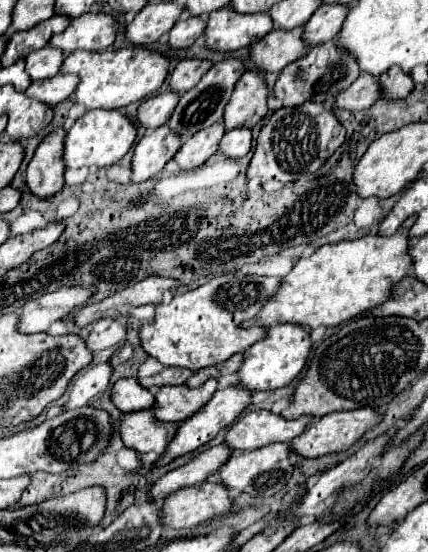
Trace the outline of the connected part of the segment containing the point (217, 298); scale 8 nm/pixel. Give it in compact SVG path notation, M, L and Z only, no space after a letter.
M243 272L217 276L195 290L177 294L169 304L157 304L155 318L139 328L141 348L163 366L199 370L219 364L237 352L245 352L247 346L263 336L265 328L241 328L239 324L251 320L267 302L267 296L275 294L275 288L279 288L279 278L251 276Z

